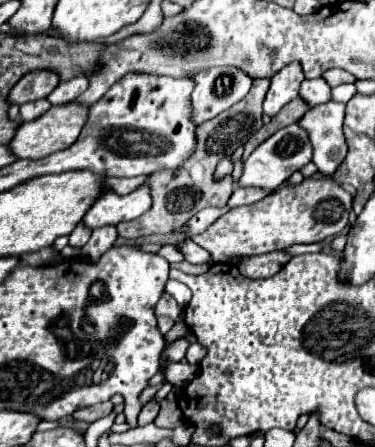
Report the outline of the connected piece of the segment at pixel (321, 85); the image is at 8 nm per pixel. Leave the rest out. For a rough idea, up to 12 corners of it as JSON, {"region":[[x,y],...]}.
{"region":[[323,77],[305,79],[299,97],[313,109],[331,99],[331,87]]}

